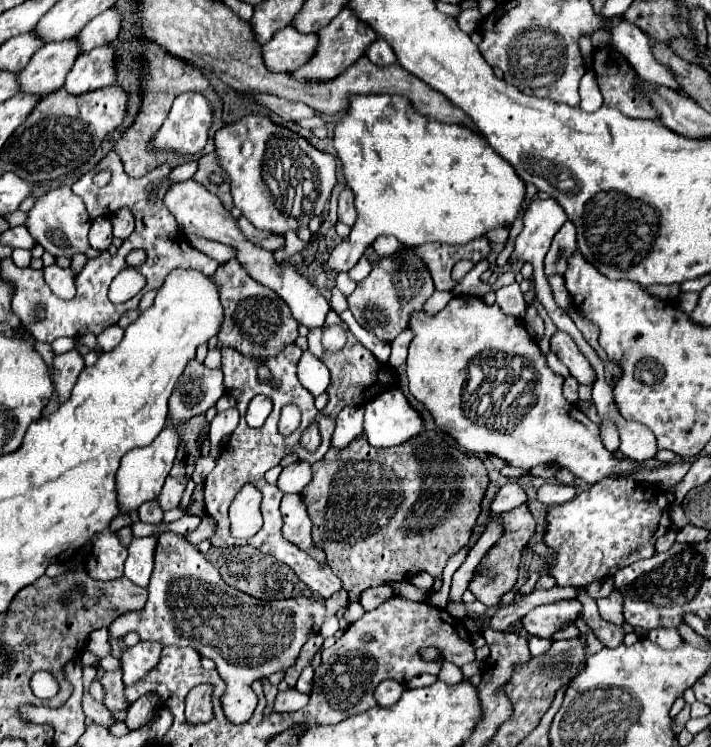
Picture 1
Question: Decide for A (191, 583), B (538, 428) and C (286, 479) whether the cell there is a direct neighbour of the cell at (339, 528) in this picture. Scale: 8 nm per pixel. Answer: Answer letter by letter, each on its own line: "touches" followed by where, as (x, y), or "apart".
A: touches (346, 594)
B: touches (467, 451)
C: touches (310, 481)

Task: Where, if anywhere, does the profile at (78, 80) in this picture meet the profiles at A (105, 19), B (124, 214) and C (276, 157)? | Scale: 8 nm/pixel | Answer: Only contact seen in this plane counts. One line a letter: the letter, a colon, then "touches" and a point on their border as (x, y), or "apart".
A: touches (94, 49)
B: apart
C: apart

